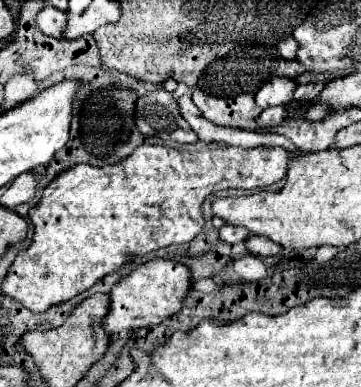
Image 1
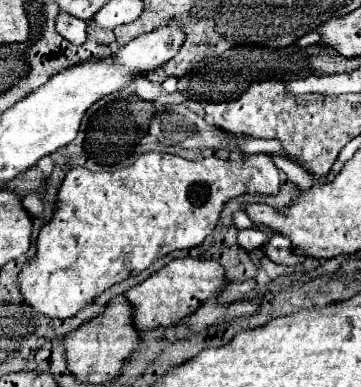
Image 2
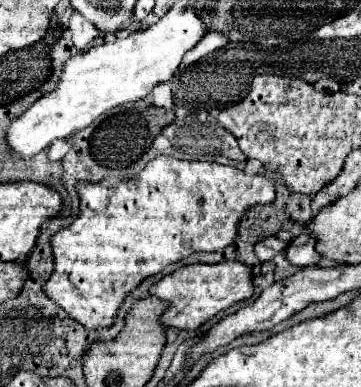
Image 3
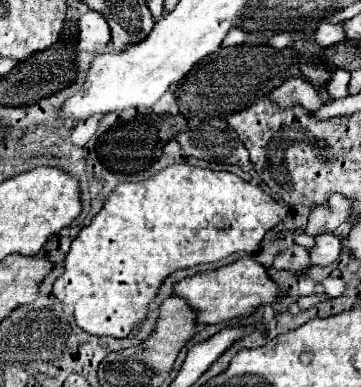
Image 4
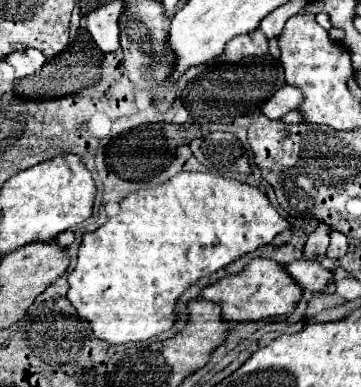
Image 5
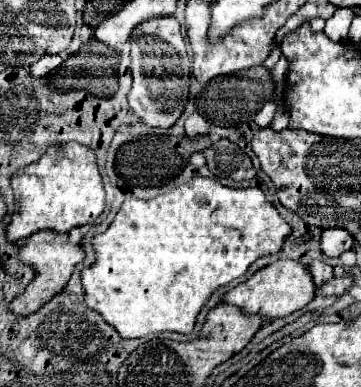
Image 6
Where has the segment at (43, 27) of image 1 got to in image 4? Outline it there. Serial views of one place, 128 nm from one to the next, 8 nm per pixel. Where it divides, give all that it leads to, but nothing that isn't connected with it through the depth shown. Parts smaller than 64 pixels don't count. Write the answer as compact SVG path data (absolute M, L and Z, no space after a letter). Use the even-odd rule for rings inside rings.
M86 12L78 20L78 48L100 52L110 42L110 28L98 12Z

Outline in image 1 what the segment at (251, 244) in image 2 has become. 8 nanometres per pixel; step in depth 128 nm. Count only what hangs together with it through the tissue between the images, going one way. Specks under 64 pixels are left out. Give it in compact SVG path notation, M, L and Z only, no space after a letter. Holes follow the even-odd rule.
M224 224L220 228L220 240L224 244L238 244L238 242L244 242L248 236L250 236L250 232L246 228L242 228L242 226L228 226L228 224Z

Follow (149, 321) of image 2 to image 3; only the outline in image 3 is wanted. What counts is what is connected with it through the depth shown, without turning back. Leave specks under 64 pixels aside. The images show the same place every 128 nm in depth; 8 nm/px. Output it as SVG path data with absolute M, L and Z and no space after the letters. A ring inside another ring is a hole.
M224 260L220 264L186 264L180 266L174 274L164 276L160 282L150 286L150 296L160 298L168 304L160 324L164 328L180 328L180 330L196 330L214 318L218 312L230 308L232 304L246 300L252 296L252 274L250 268L236 260Z

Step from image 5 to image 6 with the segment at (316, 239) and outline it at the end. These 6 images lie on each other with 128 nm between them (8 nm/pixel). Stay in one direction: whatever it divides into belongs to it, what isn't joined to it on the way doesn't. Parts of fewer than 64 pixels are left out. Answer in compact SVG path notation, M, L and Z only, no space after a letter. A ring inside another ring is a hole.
M314 260L308 265L314 283L317 287L328 282L334 277L332 266L322 260Z

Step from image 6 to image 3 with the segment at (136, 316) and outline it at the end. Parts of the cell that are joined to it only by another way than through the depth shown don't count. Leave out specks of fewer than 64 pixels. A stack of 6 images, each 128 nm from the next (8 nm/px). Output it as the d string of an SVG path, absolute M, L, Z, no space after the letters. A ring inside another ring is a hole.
M156 156L136 178L78 182L76 192L80 198L80 214L70 226L60 228L52 236L50 246L54 254L54 272L42 284L42 290L82 326L102 328L112 324L124 296L144 278L158 274L172 262L188 258L192 252L214 252L226 248L236 238L236 226L242 214L254 204L270 204L276 194L276 184L266 174L250 176L234 166Z

